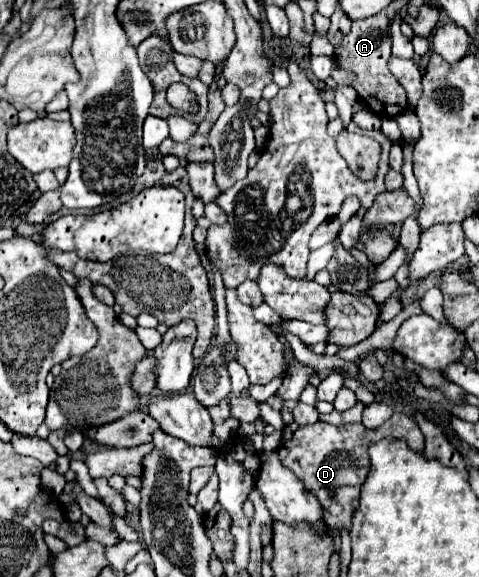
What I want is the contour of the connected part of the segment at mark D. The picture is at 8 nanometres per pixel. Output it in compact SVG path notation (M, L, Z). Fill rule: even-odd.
M394 412L390 420L386 420L380 428L374 430L368 430L362 424L332 426L320 420L308 426L292 426L292 436L290 440L286 440L286 436L282 438L278 456L280 462L286 468L290 468L302 480L302 484L320 500L328 528L340 530L350 528L354 508L358 506L360 500L360 488L370 468L368 444L372 440L382 440L386 436L398 436L406 440L408 446L416 452L424 450L424 434L420 432L418 424L404 412Z

